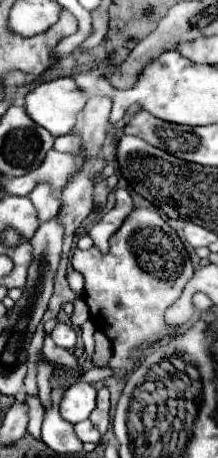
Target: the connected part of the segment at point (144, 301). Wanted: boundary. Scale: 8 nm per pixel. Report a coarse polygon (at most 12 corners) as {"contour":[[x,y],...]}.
{"contour":[[136,207],[110,253],[74,251],[122,379],[194,275],[176,231]]}

